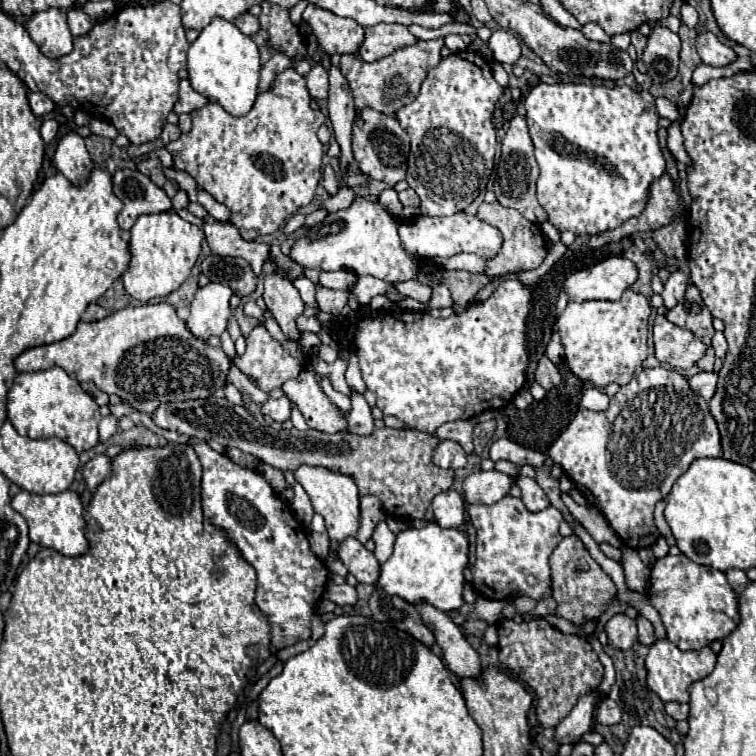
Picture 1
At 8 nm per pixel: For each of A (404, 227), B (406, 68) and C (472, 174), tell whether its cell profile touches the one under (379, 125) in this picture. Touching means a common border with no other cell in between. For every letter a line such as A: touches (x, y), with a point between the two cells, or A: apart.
A: apart
B: touches (375, 109)
C: touches (409, 143)

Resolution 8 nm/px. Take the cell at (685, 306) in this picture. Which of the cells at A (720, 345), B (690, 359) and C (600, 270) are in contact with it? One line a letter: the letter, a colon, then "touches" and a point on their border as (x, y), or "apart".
A: touches (713, 350)
B: touches (692, 333)
C: apart

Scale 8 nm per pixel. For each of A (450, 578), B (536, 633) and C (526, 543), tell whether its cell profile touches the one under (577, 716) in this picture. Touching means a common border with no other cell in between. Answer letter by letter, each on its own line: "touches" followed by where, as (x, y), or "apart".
A: apart
B: touches (573, 707)
C: apart

